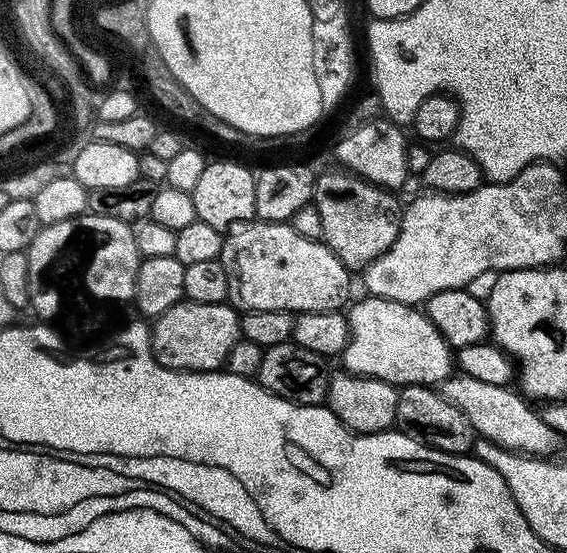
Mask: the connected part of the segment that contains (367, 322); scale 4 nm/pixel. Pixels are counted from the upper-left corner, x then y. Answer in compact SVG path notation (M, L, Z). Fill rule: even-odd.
M365 298L354 308L353 306L349 308L350 341L342 350L341 366L352 375L367 375L402 387L411 387L414 383L441 385L452 373L452 349L432 325L429 317L417 306L408 303L397 303L391 299Z

